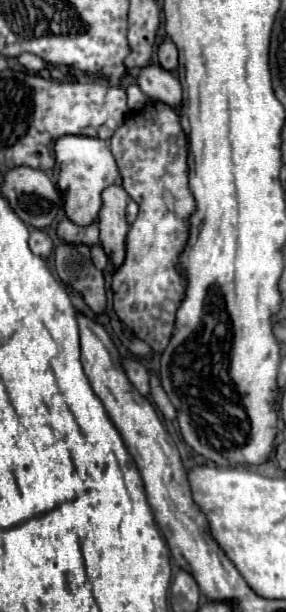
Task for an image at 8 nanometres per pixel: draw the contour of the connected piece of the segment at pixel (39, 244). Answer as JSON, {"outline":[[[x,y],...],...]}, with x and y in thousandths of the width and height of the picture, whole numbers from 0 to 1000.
{"outline":[[[112,376],[112,382],[105,382],[105,408],[126,418],[168,422],[182,415],[182,408],[189,408],[189,399],[168,389],[168,382],[154,382],[147,376]]]}

